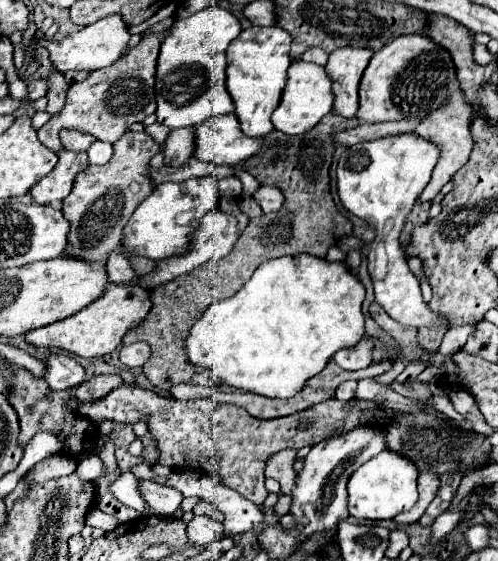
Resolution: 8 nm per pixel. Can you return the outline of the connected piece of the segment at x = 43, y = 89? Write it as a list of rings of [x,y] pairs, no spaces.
[[[43,79],[41,81],[27,81],[27,87],[29,87],[29,101],[35,101],[35,99],[43,97],[49,89],[47,81],[43,81]]]

